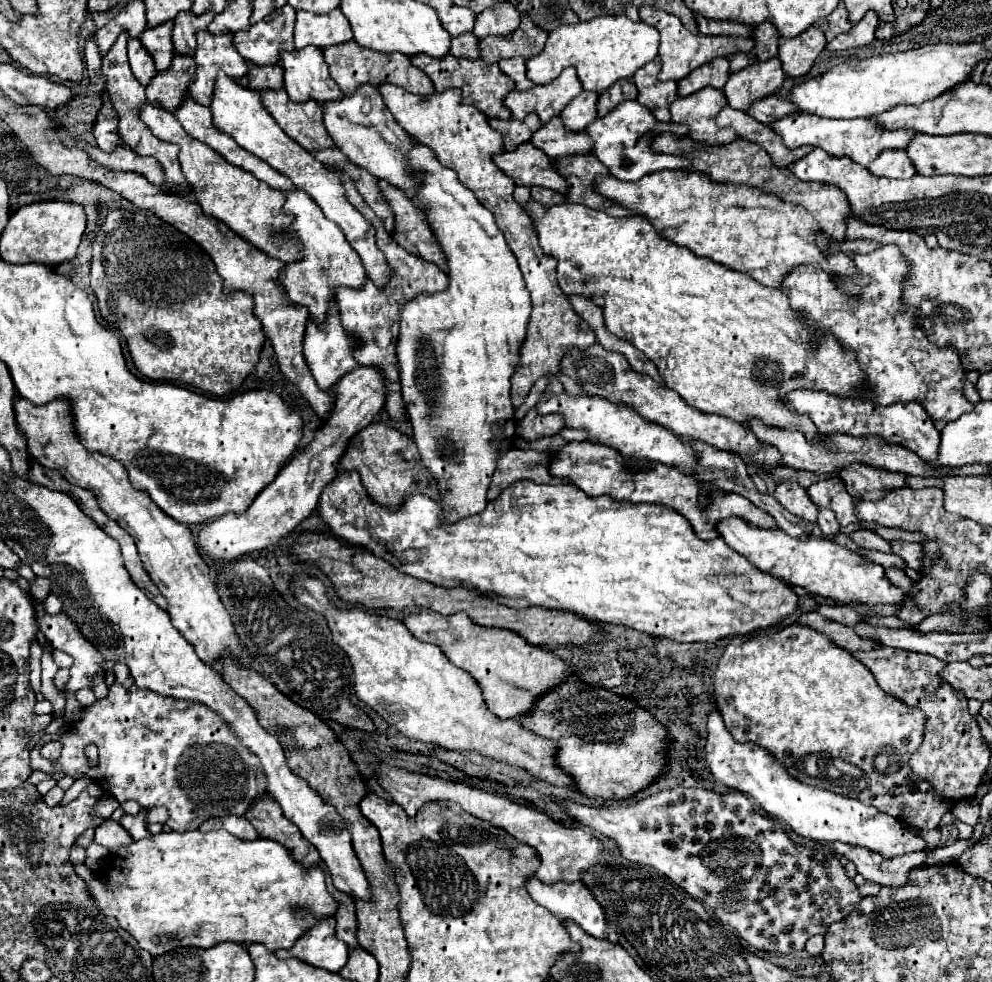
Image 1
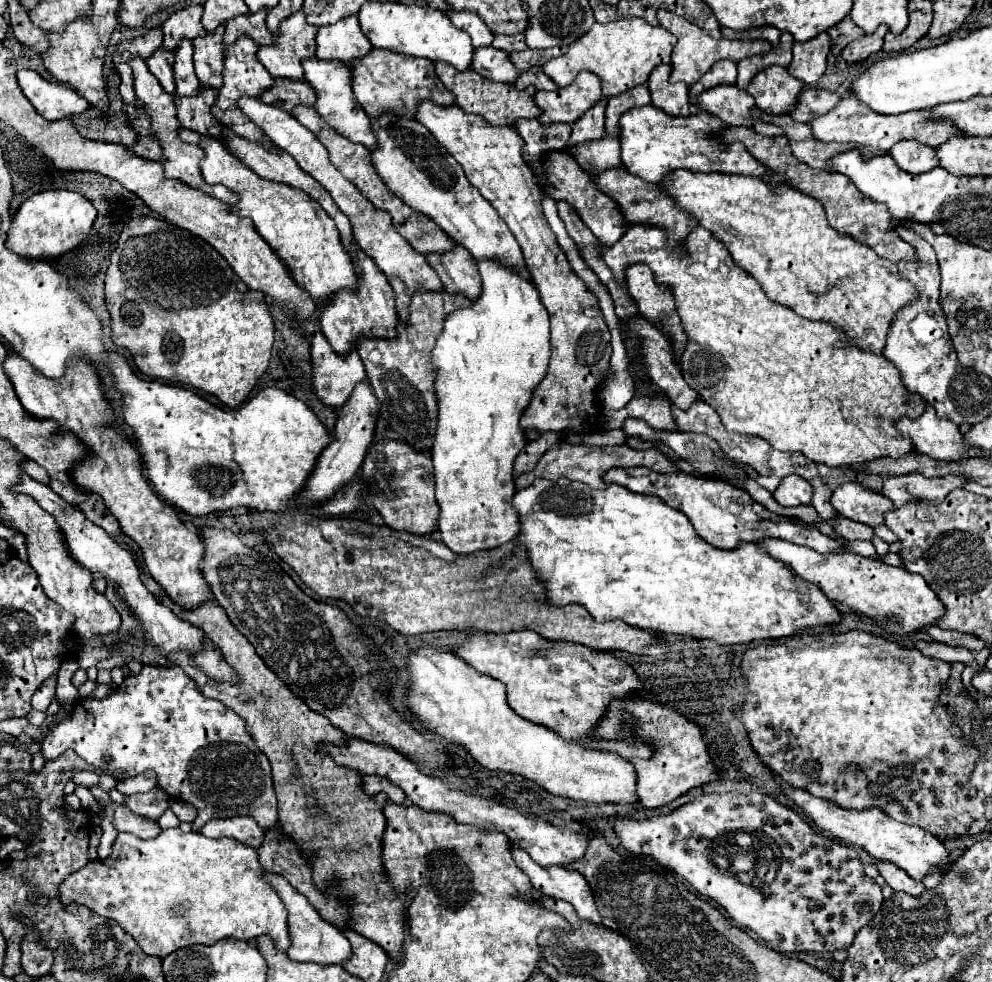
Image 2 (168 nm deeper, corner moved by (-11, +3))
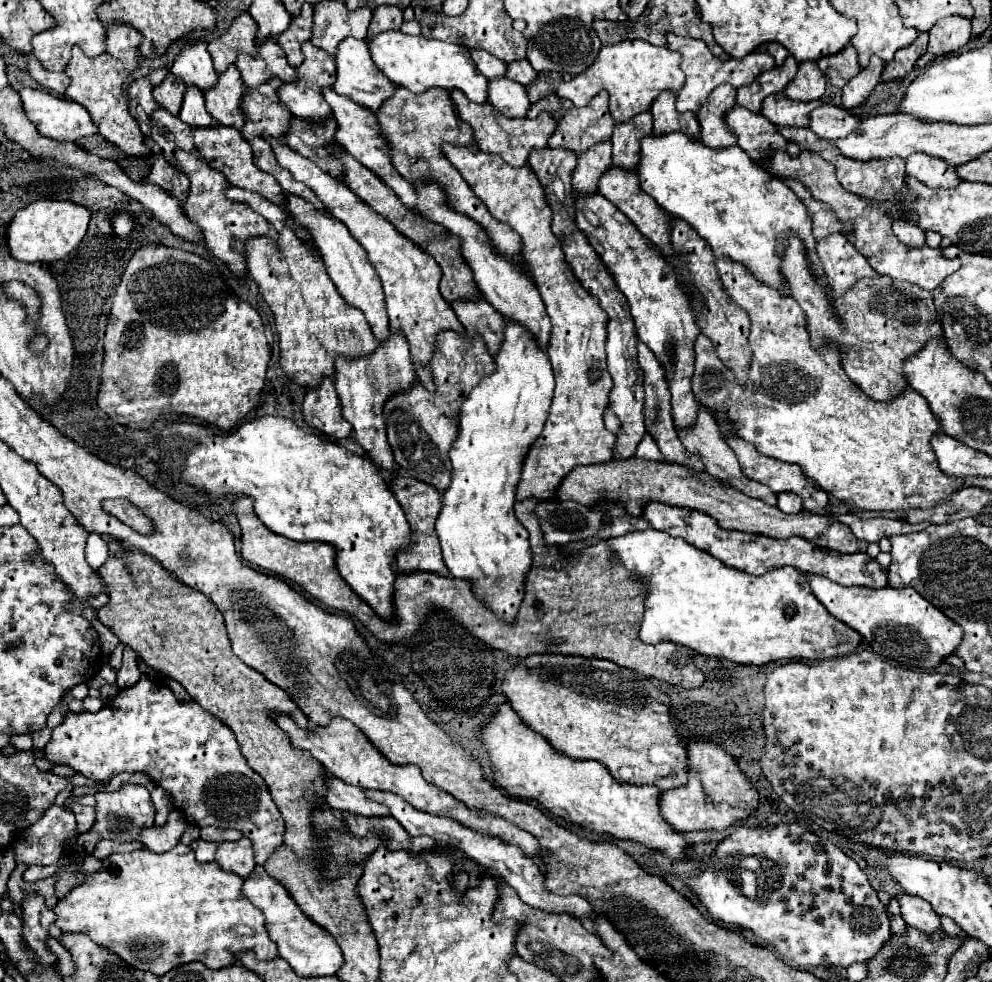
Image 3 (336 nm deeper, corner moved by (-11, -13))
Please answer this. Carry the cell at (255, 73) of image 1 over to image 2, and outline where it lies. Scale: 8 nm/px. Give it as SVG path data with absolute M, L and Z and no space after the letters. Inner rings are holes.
M275 80L275 86L267 92L261 94L261 98L265 104L277 106L289 114L293 114L293 108L297 104L307 104L307 106L315 106L317 102L317 94L313 92L313 88L307 82L293 82L293 80Z

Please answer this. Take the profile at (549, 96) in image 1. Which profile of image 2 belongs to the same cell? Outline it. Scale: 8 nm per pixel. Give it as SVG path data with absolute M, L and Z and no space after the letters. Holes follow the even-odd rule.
M581 72L571 86L555 92L537 92L535 96L537 106L543 110L541 124L573 124L601 98L601 80L591 72Z

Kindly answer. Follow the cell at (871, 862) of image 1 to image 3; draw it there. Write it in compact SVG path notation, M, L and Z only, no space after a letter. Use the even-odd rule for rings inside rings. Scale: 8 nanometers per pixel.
M905 892L895 896L901 908L901 916L907 922L907 926L913 926L925 934L933 934L935 930L941 930L941 922L939 916L933 912L931 904L927 904L925 900L917 898L917 896L909 896Z

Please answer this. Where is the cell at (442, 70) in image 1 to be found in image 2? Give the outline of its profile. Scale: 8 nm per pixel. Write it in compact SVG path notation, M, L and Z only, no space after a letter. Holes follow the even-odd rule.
M437 62L435 70L441 82L445 84L445 88L449 88L457 96L457 106L461 106L463 112L467 114L481 116L491 126L515 126L519 118L539 118L541 116L541 110L535 104L535 92L537 92L535 88L527 88L521 92L513 84L497 84L491 80L485 80L483 76L477 76L477 72L473 70L457 72L457 68L445 62Z

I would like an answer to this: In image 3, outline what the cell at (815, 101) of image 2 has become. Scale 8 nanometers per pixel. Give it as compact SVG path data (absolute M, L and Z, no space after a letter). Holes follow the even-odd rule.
M823 104L811 112L809 128L823 140L837 140L851 134L859 124L857 116L851 116L845 108Z

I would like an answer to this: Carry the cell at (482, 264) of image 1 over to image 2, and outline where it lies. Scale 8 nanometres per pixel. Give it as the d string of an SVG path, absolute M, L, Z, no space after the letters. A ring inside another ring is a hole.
M483 260L479 262L479 272L483 278L483 292L477 298L477 302L473 302L471 308L463 308L457 310L453 314L449 314L449 318L443 324L443 332L431 352L433 356L433 364L437 366L437 382L435 382L435 390L437 390L437 398L439 398L439 422L437 422L437 434L435 434L435 442L433 442L433 466L435 466L435 482L437 482L437 504L441 508L439 512L439 534L441 540L455 552L455 554L471 554L477 550L489 550L489 548L497 548L509 540L513 540L521 526L519 526L519 512L511 506L513 494L515 494L515 484L513 484L513 462L517 458L517 454L525 448L527 438L523 436L521 428L519 428L519 418L523 416L525 408L529 406L531 398L533 398L533 390L539 386L539 382L545 378L547 368L549 368L549 358L551 358L551 344L549 344L549 314L545 312L545 306L539 300L539 292L533 288L533 284L519 280L519 276L513 276L513 272L509 272L507 268L501 268L499 264L493 264L491 260Z

